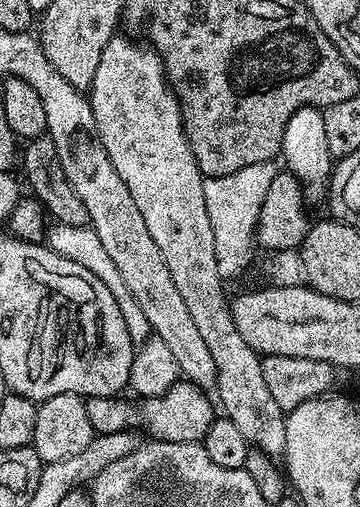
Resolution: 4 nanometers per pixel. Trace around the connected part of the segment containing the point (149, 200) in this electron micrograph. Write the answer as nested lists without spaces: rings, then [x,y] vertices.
[[[118,33],[103,49],[103,57],[99,57],[99,69],[95,69],[93,85],[87,95],[97,122],[97,135],[101,138],[103,149],[107,149],[107,157],[111,157],[111,165],[115,165],[115,173],[123,177],[123,185],[127,185],[131,201],[135,201],[139,208],[139,214],[147,224],[147,233],[151,233],[151,239],[155,241],[155,245],[159,245],[159,253],[163,253],[167,273],[171,273],[175,289],[183,293],[187,310],[215,361],[215,393],[218,398],[221,397],[219,407],[220,410],[221,407],[225,410],[222,411],[224,418],[235,421],[235,426],[239,433],[243,433],[250,448],[257,450],[258,447],[265,455],[284,456],[287,441],[286,412],[281,410],[275,397],[271,397],[271,389],[267,389],[267,381],[263,381],[262,356],[253,351],[247,341],[243,341],[243,333],[239,333],[233,320],[230,300],[225,300],[225,291],[221,288],[224,287],[223,281],[219,277],[219,265],[215,257],[215,233],[211,233],[211,217],[207,217],[205,179],[195,161],[189,139],[185,136],[185,128],[177,116],[181,102],[169,86],[169,80],[165,78],[165,67],[161,64],[161,58],[152,46],[142,43],[136,43],[124,33]]]

